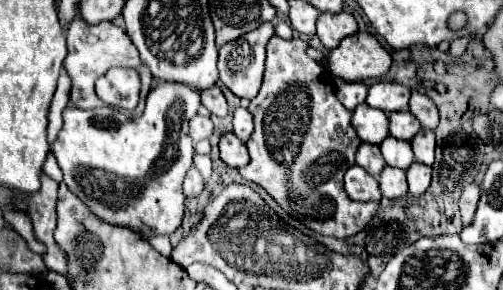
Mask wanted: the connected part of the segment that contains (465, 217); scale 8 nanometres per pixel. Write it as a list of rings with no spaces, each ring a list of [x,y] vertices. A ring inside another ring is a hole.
[[[470,183],[464,187],[462,195],[460,195],[460,213],[462,213],[462,221],[464,225],[468,225],[472,221],[472,215],[476,211],[476,203],[480,199],[480,185],[478,183]]]

